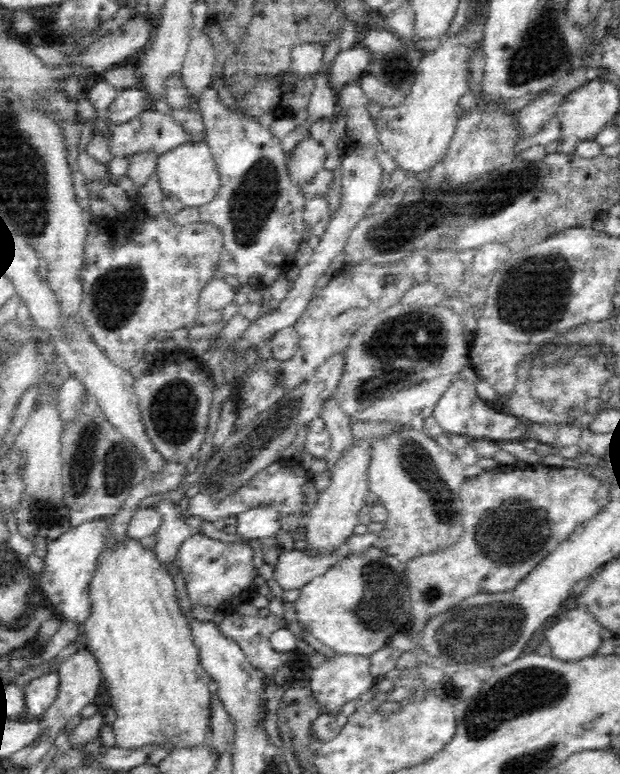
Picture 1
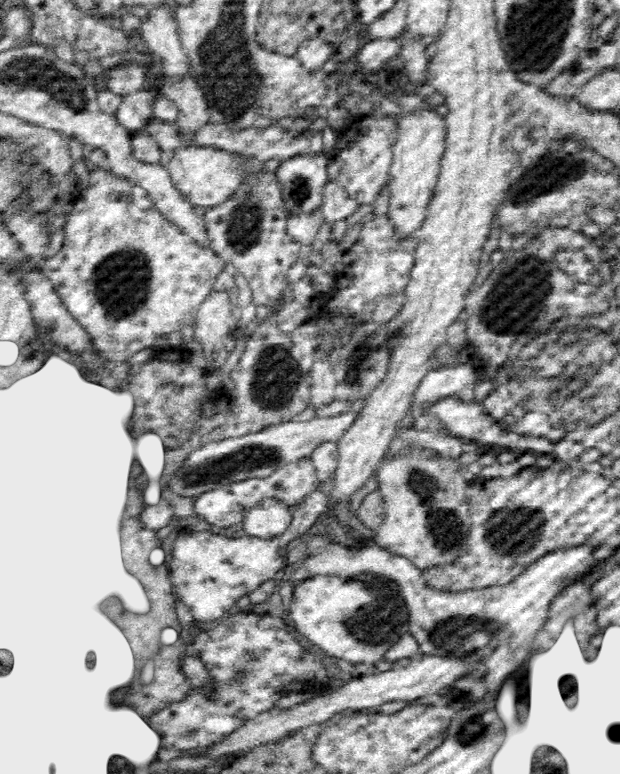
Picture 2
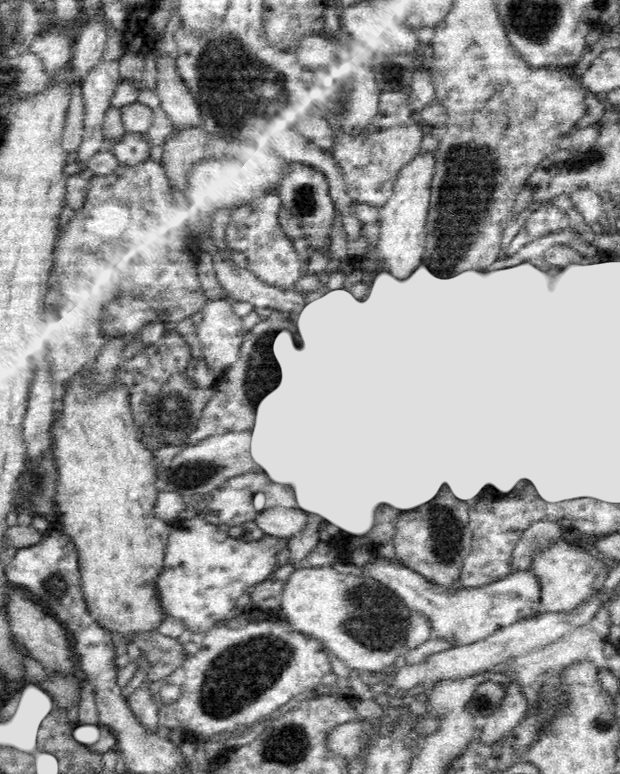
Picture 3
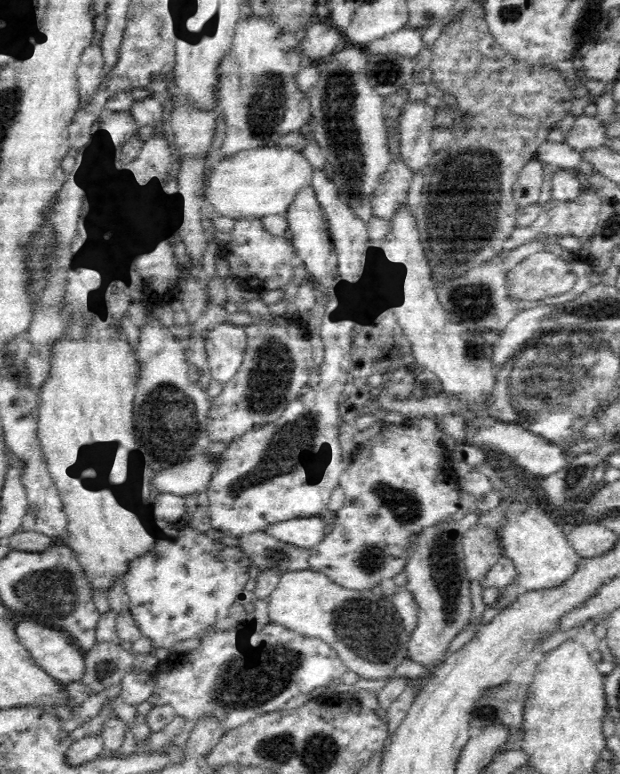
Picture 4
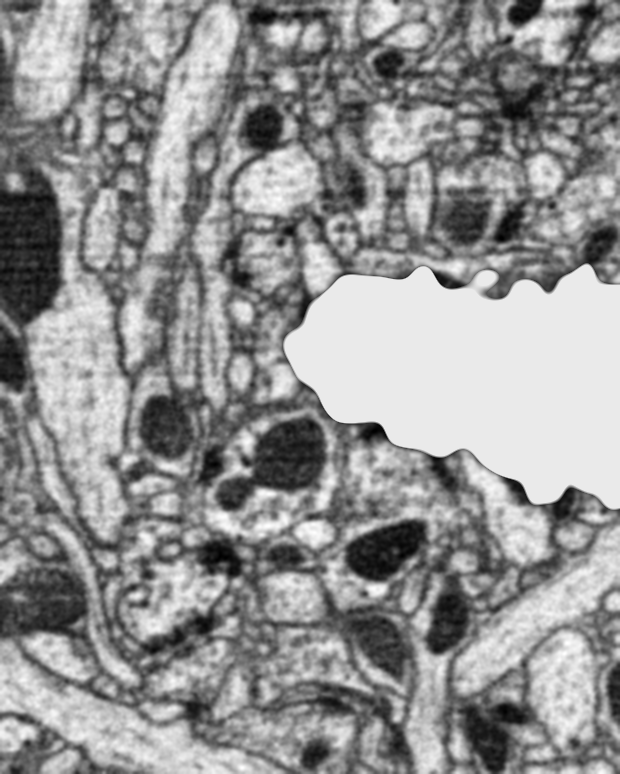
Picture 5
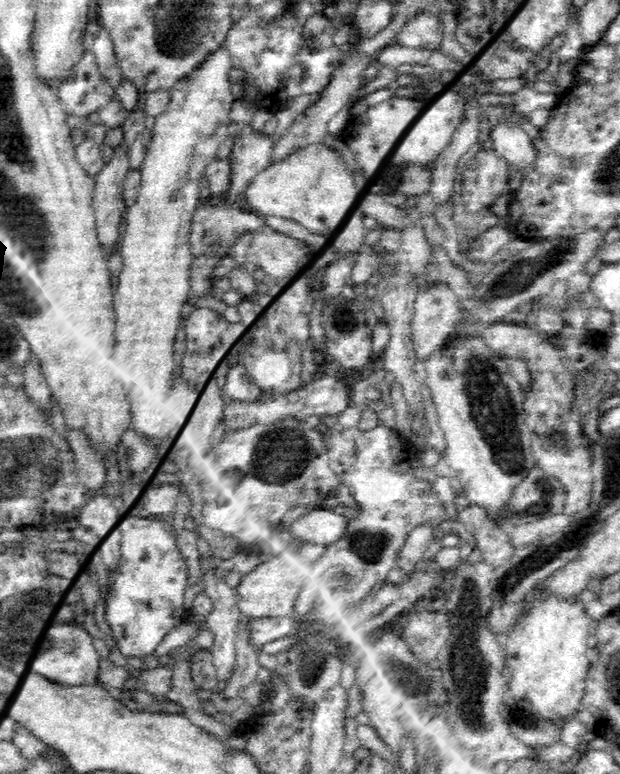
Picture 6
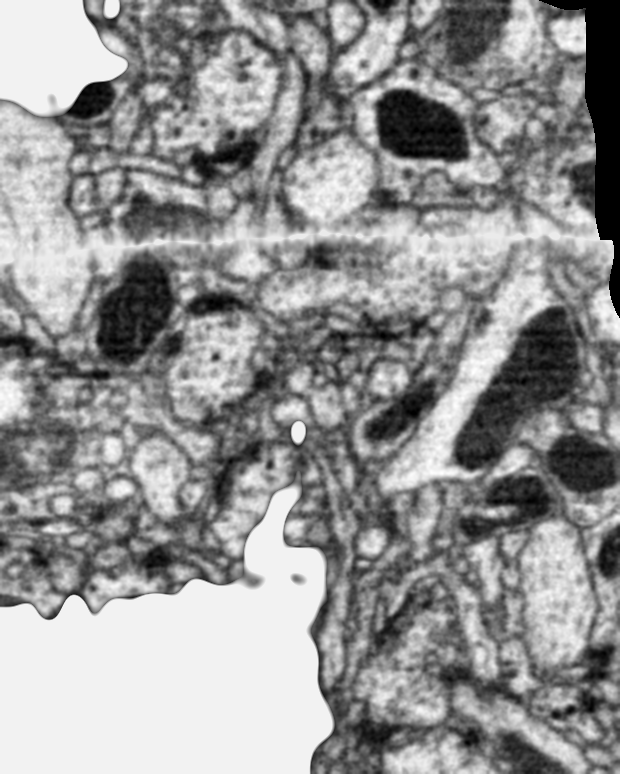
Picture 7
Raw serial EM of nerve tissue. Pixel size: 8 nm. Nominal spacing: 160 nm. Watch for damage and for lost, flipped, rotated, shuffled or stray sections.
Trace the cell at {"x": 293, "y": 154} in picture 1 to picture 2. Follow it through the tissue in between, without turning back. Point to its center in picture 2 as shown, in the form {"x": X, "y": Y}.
{"x": 303, "y": 180}

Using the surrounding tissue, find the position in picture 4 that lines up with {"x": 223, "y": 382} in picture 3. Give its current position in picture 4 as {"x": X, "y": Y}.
{"x": 219, "y": 386}

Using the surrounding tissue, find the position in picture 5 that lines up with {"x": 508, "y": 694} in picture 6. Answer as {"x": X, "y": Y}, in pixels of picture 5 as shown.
{"x": 517, "y": 702}

